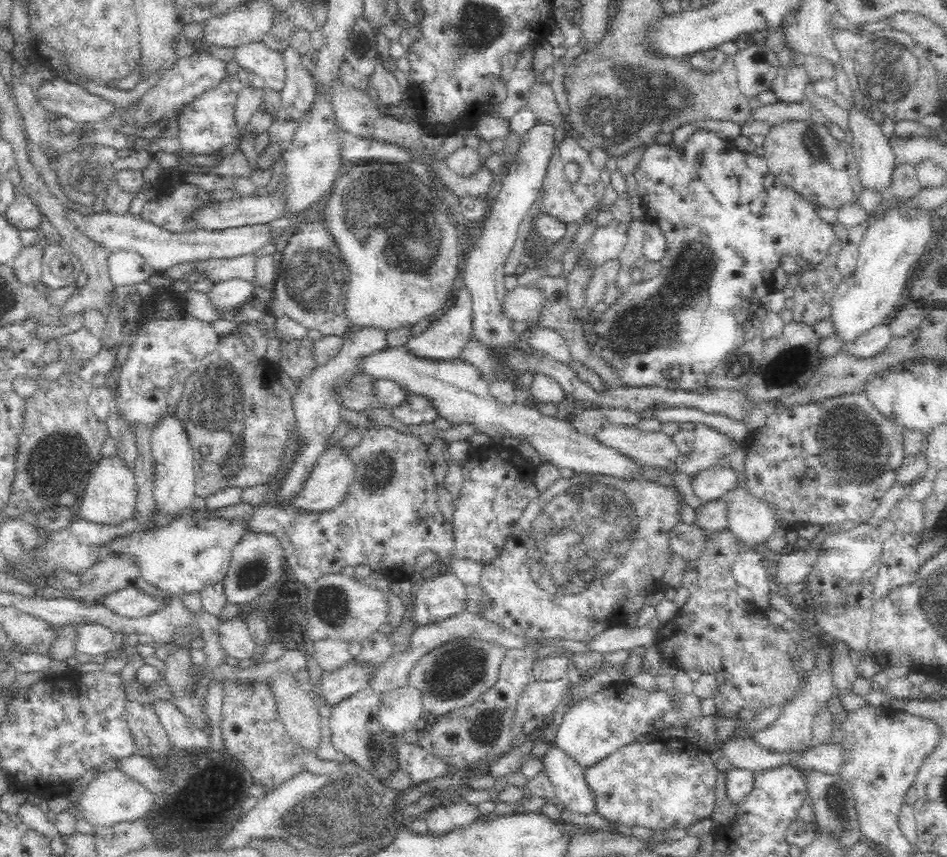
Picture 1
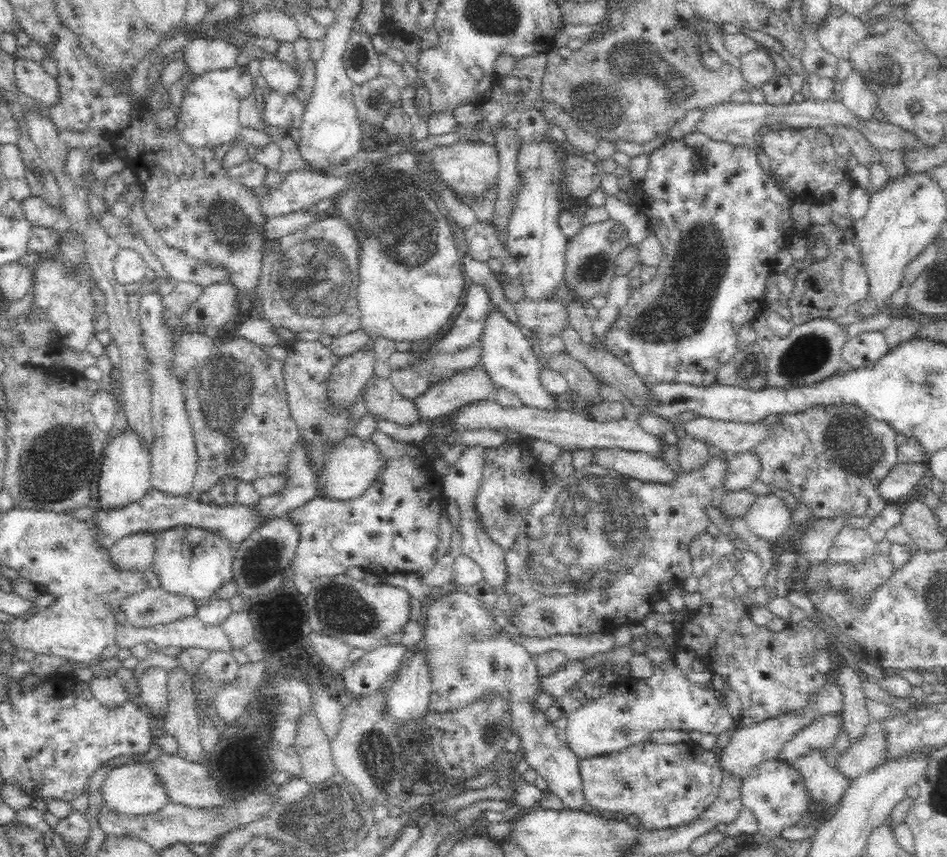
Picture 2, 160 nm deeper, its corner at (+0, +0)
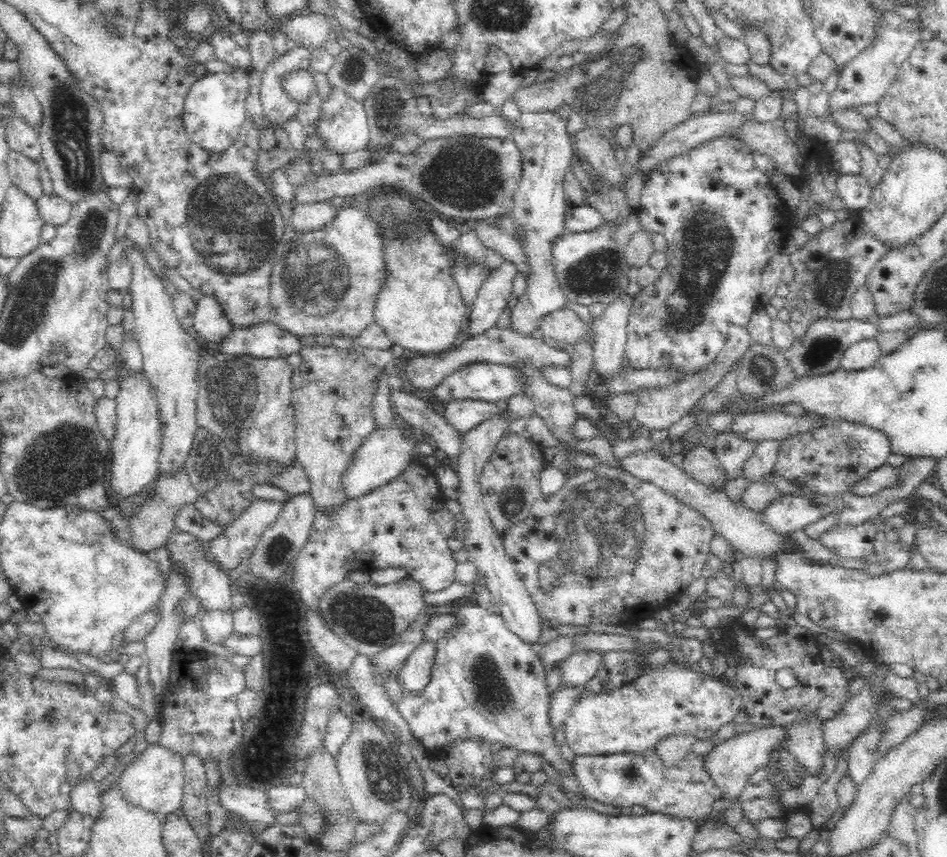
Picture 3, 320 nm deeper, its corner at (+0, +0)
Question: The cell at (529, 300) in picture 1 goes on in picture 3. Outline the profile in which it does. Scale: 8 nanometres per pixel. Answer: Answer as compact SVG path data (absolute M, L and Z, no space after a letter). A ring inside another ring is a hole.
M566 305L560 306L552 312L546 312L537 324L540 336L548 336L554 341L569 343L570 346L585 333L592 334L590 324L584 323L574 310Z

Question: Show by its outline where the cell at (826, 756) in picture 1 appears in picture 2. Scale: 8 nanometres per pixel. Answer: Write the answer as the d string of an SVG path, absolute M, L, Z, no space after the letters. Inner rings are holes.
M872 719L867 724L864 732L858 738L850 739L850 746L842 754L836 754L837 771L849 779L856 780L878 764L884 752L884 739L882 739L882 729L880 725Z

